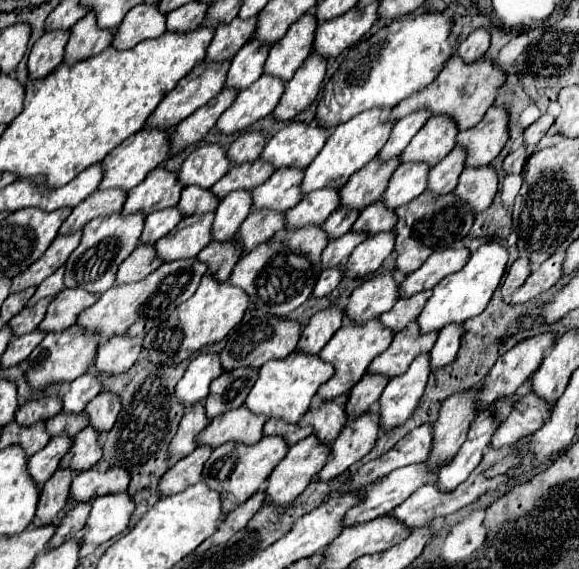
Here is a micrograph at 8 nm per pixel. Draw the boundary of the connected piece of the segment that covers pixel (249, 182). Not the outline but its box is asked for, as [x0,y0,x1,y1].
[210,162,272,200]

